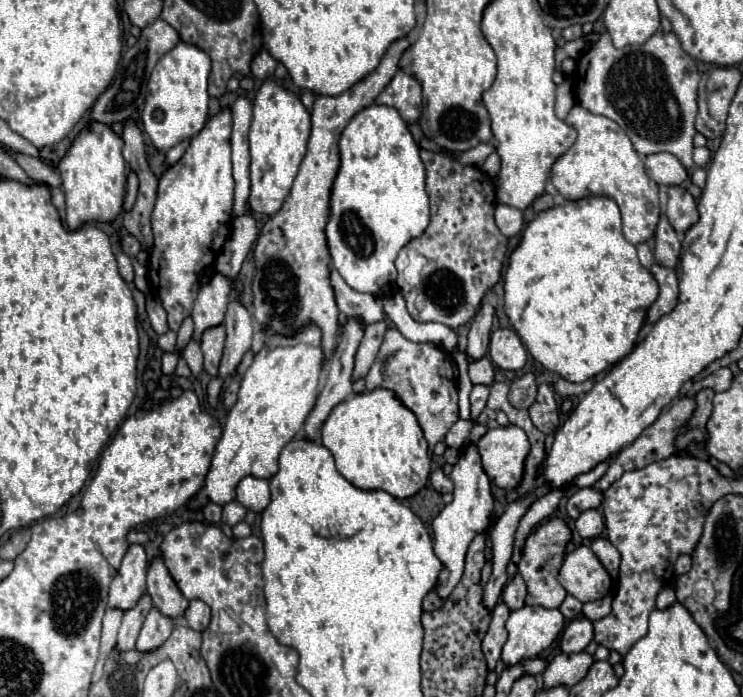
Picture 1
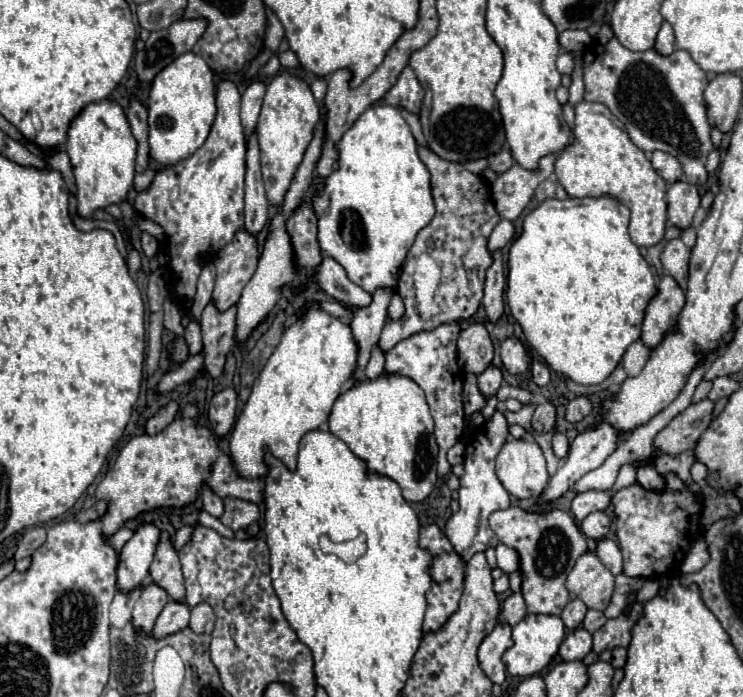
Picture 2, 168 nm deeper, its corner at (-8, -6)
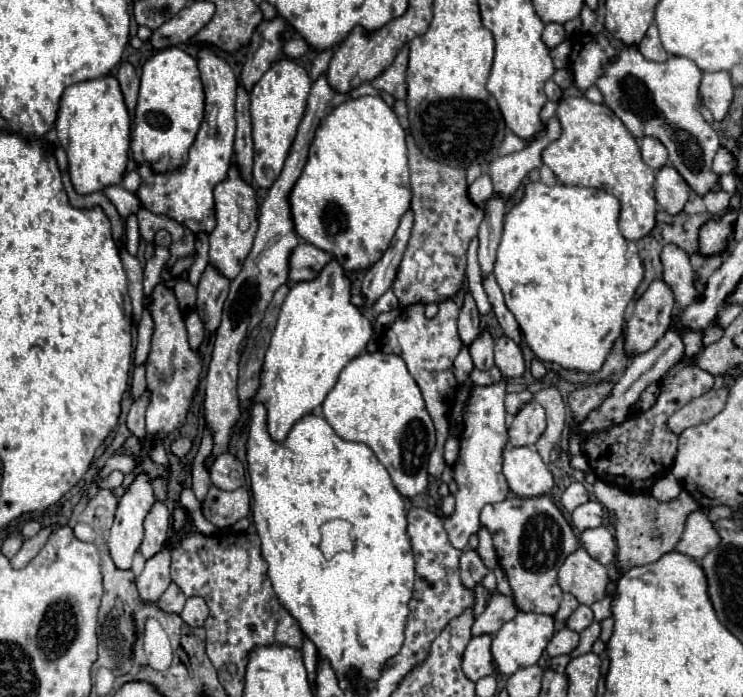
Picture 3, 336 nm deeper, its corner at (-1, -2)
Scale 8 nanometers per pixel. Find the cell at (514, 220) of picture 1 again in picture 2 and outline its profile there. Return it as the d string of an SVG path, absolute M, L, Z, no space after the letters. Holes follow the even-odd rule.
M500 220L498 226L492 230L492 234L488 238L488 250L494 252L496 248L504 248L512 240L512 236L514 236L512 222L510 220L508 222L506 220Z

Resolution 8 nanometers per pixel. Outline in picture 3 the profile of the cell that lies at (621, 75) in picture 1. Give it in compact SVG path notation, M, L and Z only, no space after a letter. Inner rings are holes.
M593 34L587 44L581 46L581 40L573 44L571 72L579 90L587 90L593 84L601 90L605 104L635 138L657 138L667 148L671 166L697 194L719 190L711 162L721 144L715 130L701 116L699 82L703 72L693 60L669 56L665 62L651 62L635 46L615 48L605 34ZM611 56L619 56L615 64L609 62Z

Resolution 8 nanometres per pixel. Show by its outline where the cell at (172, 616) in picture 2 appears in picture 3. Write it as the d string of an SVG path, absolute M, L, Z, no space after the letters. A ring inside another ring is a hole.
M171 584L171 586L165 590L165 594L159 598L157 606L159 606L163 612L167 612L167 614L181 614L181 610L183 610L183 606L185 606L185 596L183 596L183 592L177 588L177 584Z

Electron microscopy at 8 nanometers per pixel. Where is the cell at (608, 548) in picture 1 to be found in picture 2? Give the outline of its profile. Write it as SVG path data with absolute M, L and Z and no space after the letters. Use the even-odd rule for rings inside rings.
M602 538L598 542L598 548L596 548L596 556L600 558L600 562L616 576L622 572L622 552L620 552L620 546L616 540L612 538Z

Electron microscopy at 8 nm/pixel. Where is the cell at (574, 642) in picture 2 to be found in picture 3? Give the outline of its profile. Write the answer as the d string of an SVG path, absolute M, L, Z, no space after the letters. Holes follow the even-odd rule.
M561 628L559 632L555 632L551 642L547 644L547 654L551 658L561 654L571 654L577 648L577 644L579 644L579 634L569 628Z

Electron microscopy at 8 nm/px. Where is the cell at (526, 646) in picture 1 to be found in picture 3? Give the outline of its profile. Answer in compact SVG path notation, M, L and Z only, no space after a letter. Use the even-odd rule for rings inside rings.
M517 612L517 616L513 620L509 620L507 624L501 626L501 630L495 634L493 638L493 646L491 646L491 654L497 662L497 668L501 674L515 674L519 668L527 668L537 664L537 660L541 658L545 646L549 644L551 636L555 632L555 624L553 624L553 616L545 616L545 614L533 614L533 612Z

